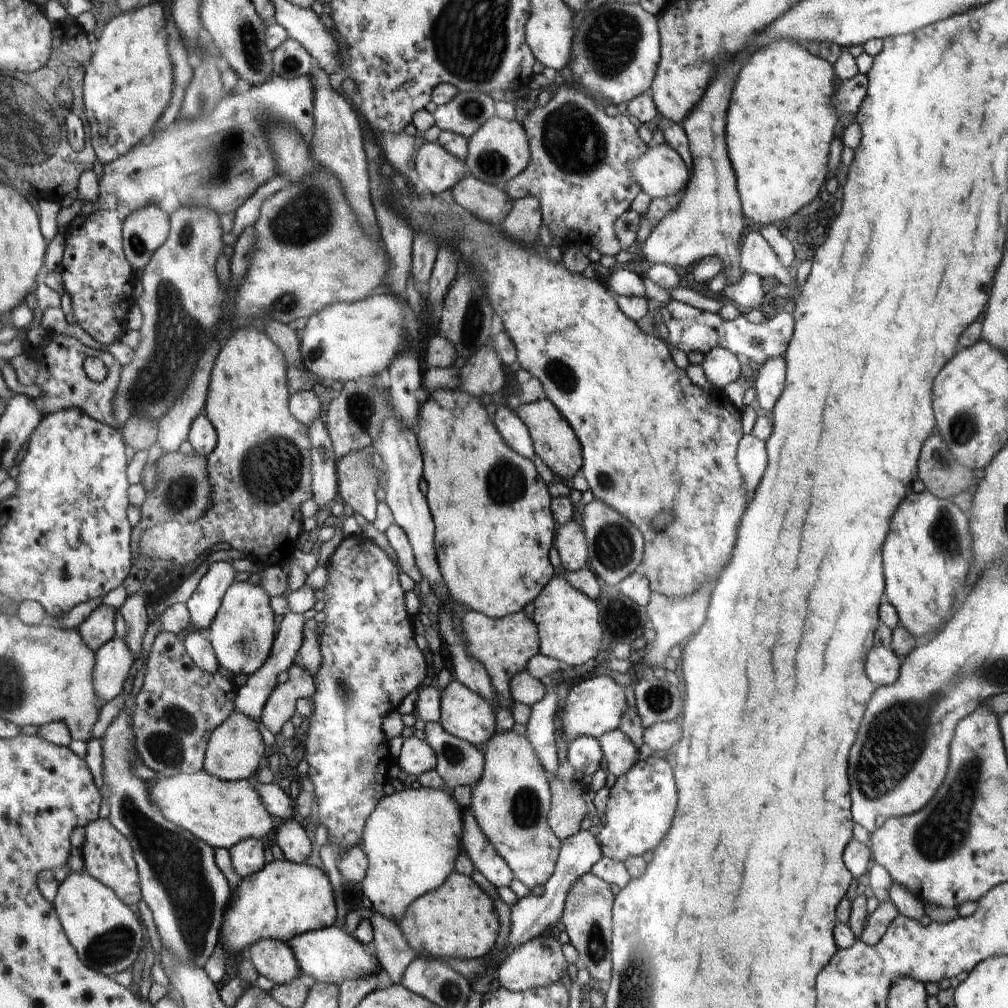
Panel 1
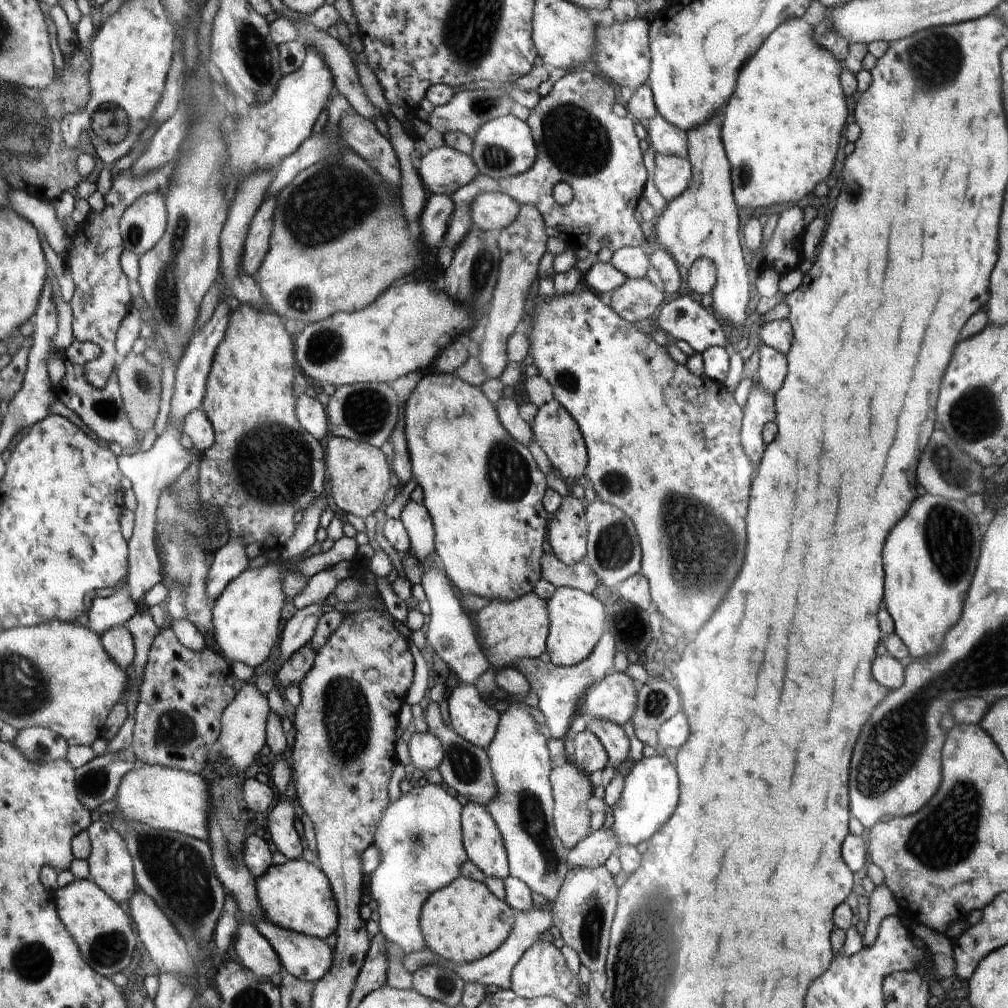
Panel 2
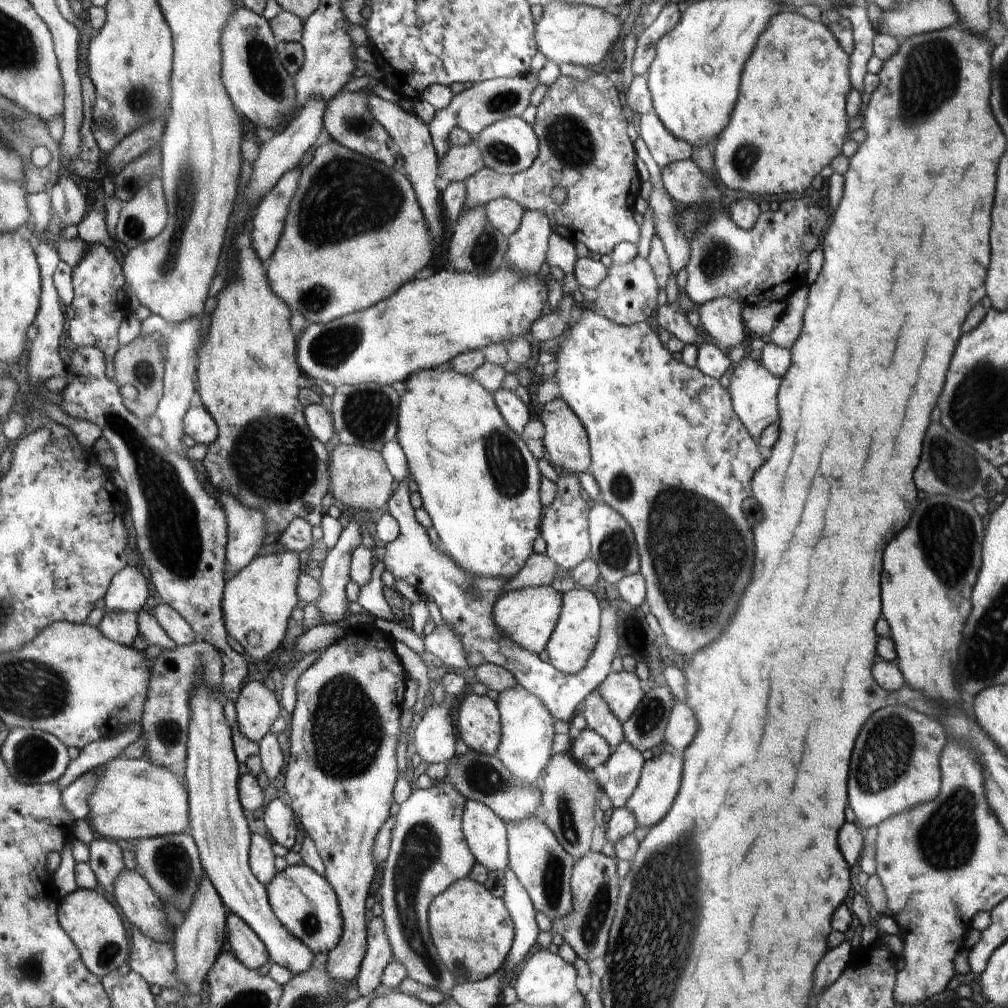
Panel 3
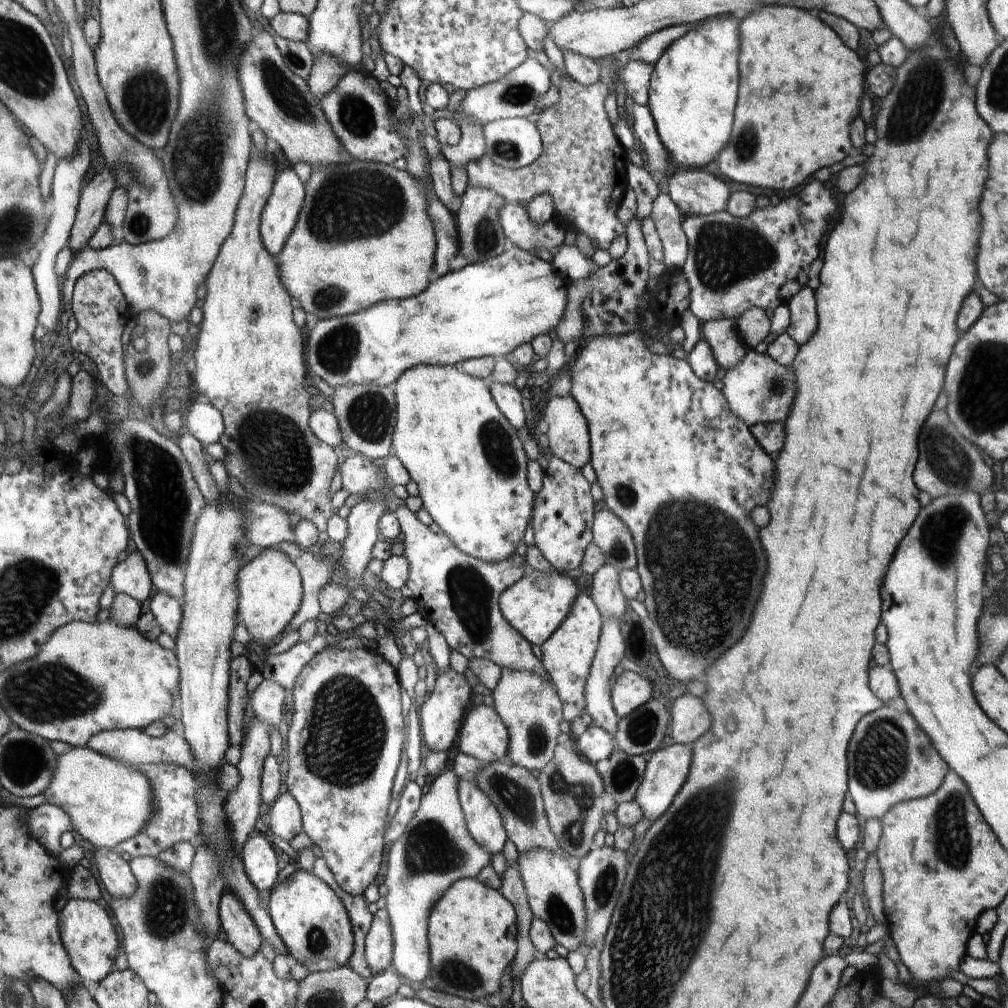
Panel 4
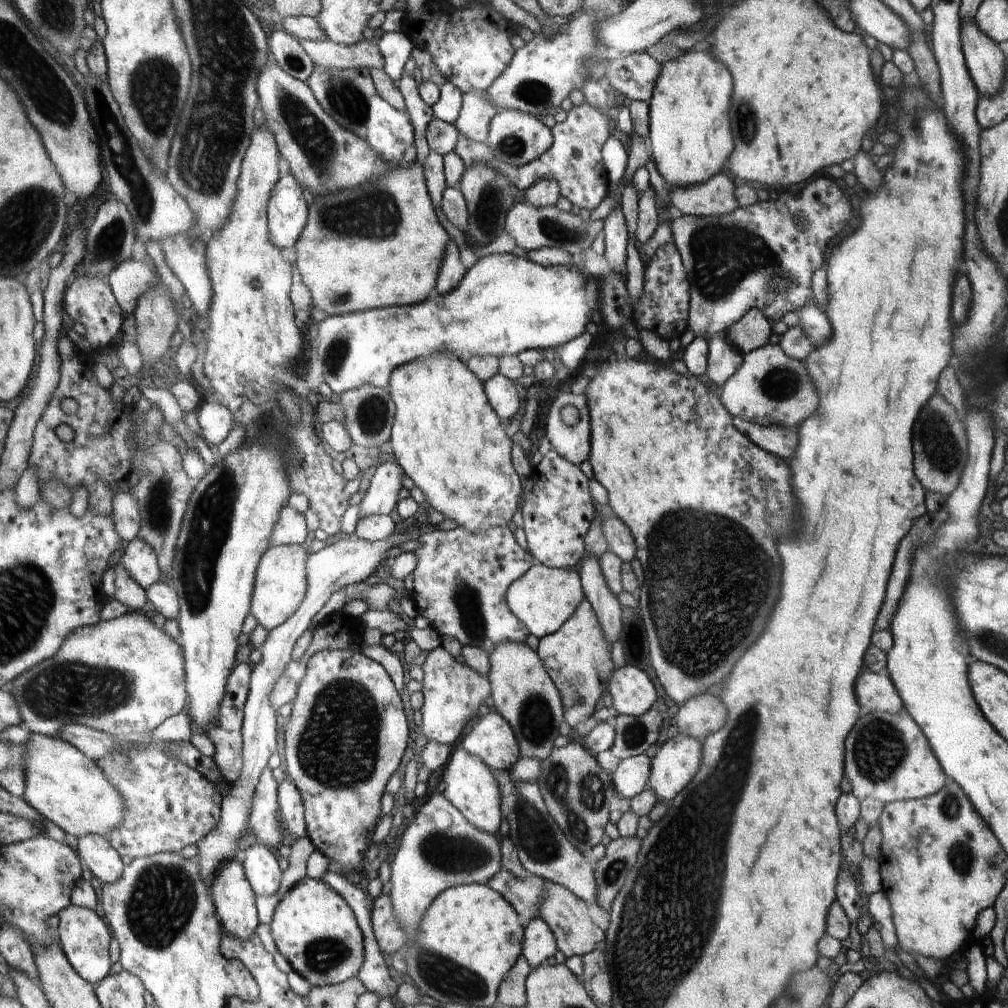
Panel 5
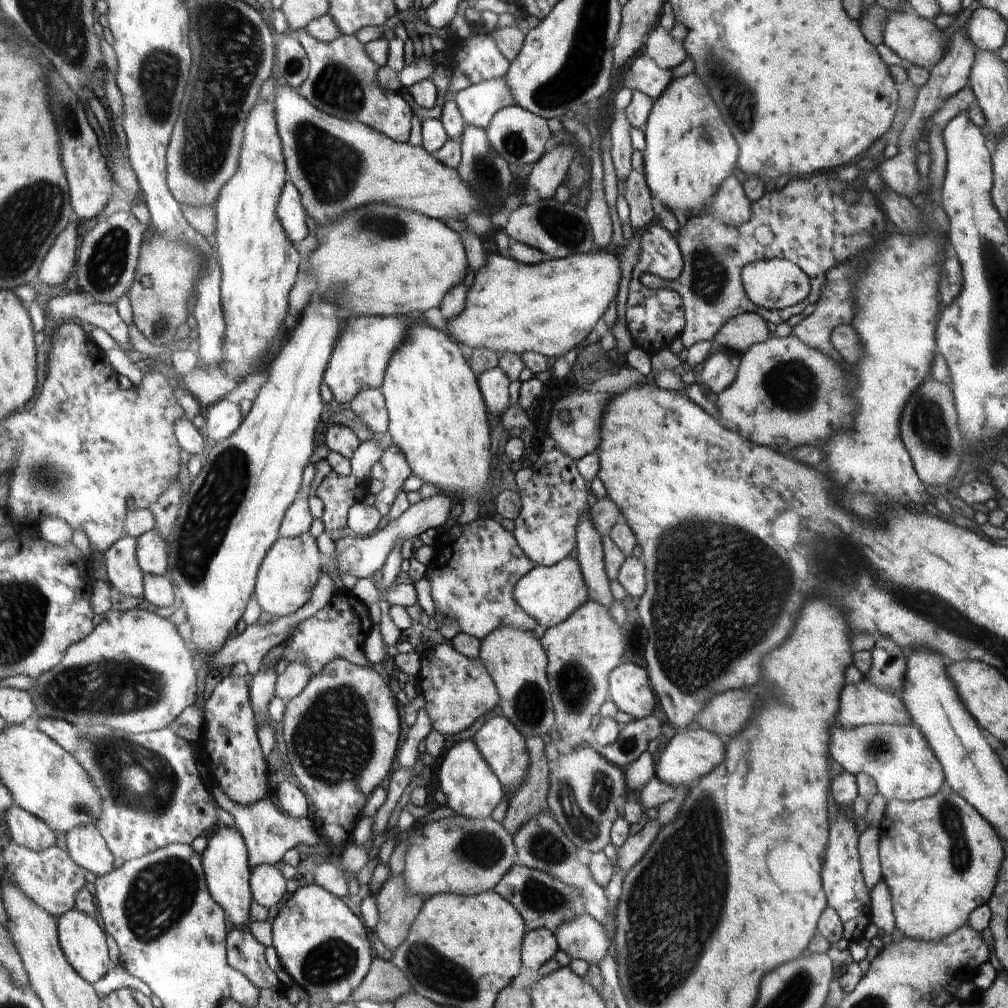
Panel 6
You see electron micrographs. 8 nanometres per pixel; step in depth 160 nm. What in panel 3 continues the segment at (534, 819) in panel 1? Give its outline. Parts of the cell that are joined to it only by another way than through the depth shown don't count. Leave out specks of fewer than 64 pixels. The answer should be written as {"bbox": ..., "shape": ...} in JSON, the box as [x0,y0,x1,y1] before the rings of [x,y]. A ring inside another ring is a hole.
{"bbox":[495,685,576,920],"shape":[[[521,685],[503,691],[496,704],[500,708],[502,733],[501,745],[495,753],[504,767],[526,786],[540,782],[540,772],[552,758],[552,736],[554,736],[553,714],[546,709],[541,698]],[[544,804],[536,806],[532,816],[522,822],[505,822],[508,826],[509,868],[526,888],[535,911],[544,912],[551,920],[560,920],[573,911],[572,873],[576,859],[560,844],[546,821]]]}

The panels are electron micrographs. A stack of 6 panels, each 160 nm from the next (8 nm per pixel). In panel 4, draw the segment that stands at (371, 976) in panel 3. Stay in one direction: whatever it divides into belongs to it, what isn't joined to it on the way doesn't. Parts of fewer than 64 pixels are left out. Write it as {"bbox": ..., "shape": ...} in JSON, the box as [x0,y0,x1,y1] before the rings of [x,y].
{"bbox":[365,909,393,974],"shape":[[[386,909],[378,910],[366,934],[365,958],[372,974],[382,973],[393,965],[392,918]]]}

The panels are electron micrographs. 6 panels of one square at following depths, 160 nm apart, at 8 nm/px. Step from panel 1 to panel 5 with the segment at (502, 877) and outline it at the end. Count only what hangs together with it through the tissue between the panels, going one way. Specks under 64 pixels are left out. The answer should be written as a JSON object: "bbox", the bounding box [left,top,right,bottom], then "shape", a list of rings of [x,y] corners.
{"bbox":[443,749,504,835],"shape":[[[456,749],[449,758],[443,773],[443,796],[450,801],[468,820],[482,832],[491,835],[504,831],[503,812],[501,811],[501,783],[490,773],[490,769],[480,758],[466,752],[466,749]]]}

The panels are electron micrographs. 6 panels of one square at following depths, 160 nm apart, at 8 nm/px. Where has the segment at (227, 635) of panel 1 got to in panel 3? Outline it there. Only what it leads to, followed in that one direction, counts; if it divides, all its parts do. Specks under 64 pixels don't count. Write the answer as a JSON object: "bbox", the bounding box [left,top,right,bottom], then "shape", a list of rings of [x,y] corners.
{"bbox":[225,549,300,660],"shape":[[[285,549],[283,552],[262,554],[248,567],[226,584],[225,609],[226,629],[229,635],[244,648],[254,660],[274,652],[286,636],[288,620],[298,604],[297,588],[300,586],[300,560],[298,553]]]}

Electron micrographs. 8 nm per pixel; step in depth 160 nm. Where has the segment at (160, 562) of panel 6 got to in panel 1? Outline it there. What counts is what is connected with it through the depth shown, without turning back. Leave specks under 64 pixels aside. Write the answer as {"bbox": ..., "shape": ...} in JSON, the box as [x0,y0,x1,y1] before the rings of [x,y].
{"bbox":[77,603,118,652],"shape":[[[102,603],[77,630],[94,652],[115,637],[114,618],[118,610]]]}

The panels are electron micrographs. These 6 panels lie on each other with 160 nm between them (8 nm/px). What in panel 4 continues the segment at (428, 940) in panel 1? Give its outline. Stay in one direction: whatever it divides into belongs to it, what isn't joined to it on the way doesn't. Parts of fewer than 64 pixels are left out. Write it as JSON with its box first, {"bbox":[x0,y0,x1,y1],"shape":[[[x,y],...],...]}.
{"bbox":[428,879,516,1001],"shape":[[[476,879],[458,880],[429,916],[429,946],[433,974],[428,983],[445,994],[470,1001],[494,1001],[501,992],[506,968],[516,956],[516,912],[497,889],[489,888]]]}

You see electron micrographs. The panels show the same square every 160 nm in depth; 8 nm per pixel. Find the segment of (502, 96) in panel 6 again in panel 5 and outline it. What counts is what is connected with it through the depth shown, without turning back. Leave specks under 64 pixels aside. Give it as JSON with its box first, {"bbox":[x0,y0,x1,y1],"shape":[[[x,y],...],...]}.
{"bbox":[454,91,499,144],"shape":[[[466,91],[462,93],[462,106],[454,125],[470,140],[487,144],[491,118],[499,109],[483,92]]]}

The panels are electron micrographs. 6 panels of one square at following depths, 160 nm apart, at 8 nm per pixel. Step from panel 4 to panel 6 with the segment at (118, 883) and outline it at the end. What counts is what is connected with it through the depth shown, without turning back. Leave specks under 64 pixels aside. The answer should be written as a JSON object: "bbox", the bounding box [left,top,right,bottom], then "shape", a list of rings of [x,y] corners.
{"bbox":[65,823,113,877],"shape":[[[94,823],[72,828],[65,832],[65,842],[69,855],[83,869],[97,877],[108,874],[113,868],[113,860],[103,834]]]}

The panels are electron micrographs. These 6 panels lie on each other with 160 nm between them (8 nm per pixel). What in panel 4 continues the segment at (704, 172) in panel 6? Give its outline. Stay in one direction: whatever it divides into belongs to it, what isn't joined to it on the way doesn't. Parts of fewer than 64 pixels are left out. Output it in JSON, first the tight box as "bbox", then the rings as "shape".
{"bbox":[647,16,741,168],"shape":[[[738,16],[704,21],[670,45],[655,62],[647,102],[658,133],[679,168],[706,167],[730,141],[741,50]]]}

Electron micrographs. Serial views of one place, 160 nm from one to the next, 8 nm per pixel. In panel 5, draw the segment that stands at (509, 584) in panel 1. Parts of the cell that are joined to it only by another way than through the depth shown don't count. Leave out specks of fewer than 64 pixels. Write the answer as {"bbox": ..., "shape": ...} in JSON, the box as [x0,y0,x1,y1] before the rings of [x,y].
{"bbox":[388,353,524,532],"shape":[[[452,353],[428,355],[402,364],[402,368],[392,374],[388,387],[395,404],[390,437],[395,461],[424,493],[428,508],[442,512],[469,532],[507,526],[518,508],[524,488],[520,486],[519,474],[512,461],[512,442],[484,394],[485,386],[469,365],[460,362],[460,358]]]}

